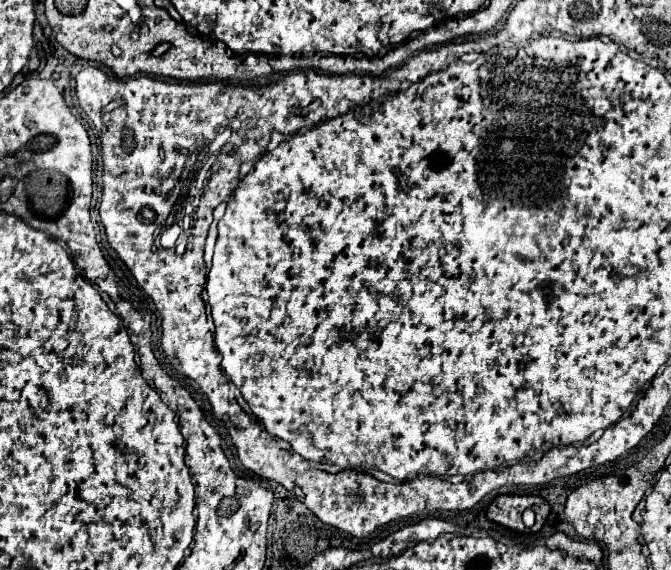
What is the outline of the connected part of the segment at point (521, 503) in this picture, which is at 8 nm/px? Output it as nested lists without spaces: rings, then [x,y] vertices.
[[[500,496],[488,506],[486,514],[490,520],[494,520],[502,526],[522,532],[524,530],[522,512],[528,508],[532,508],[536,512],[536,530],[540,530],[550,512],[550,506],[538,496]]]

